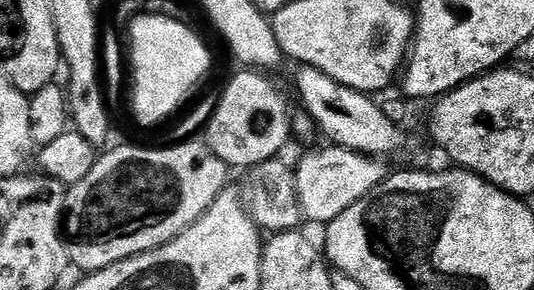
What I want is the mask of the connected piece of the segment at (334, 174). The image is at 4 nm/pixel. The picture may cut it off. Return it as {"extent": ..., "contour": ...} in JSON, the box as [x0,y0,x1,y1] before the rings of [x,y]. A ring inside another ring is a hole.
{"extent":[294,147,386,226],"contour":[[[327,147],[322,149],[321,152],[312,152],[309,156],[302,157],[300,165],[295,165],[294,168],[296,189],[298,190],[303,219],[305,221],[313,220],[320,226],[326,226],[334,218],[338,218],[338,214],[350,210],[350,206],[354,206],[354,202],[366,198],[366,194],[374,191],[386,178],[386,171],[384,172],[385,161],[383,159],[375,156],[363,156],[360,152],[351,152],[349,148]]]}

